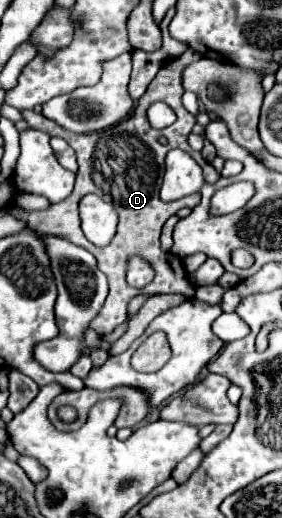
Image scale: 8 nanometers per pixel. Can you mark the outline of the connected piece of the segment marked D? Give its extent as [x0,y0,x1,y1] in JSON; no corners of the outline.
[23,48,221,334]

